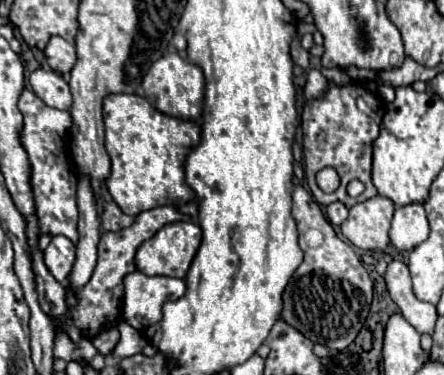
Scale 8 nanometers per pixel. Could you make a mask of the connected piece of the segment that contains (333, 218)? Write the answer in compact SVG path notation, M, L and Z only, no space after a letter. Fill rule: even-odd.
M331 203L327 207L327 219L333 223L333 225L341 225L345 219L347 219L347 207L343 203Z

